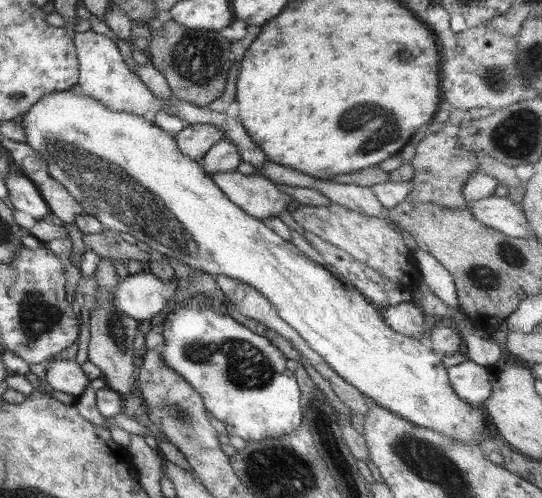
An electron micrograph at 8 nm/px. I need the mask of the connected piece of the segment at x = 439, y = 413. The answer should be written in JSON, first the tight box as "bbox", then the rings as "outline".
{"bbox":[18,85,490,449],"outline":[[[78,85],[68,90],[59,90],[58,92],[48,93],[44,95],[40,101],[36,101],[30,109],[27,109],[18,119],[23,125],[26,141],[25,143],[32,146],[36,151],[43,155],[48,166],[48,173],[68,193],[83,207],[83,210],[90,214],[108,230],[115,230],[120,233],[130,233],[138,242],[144,242],[148,247],[157,251],[161,255],[172,257],[189,265],[192,269],[199,269],[212,275],[227,275],[232,279],[237,279],[242,283],[251,285],[256,291],[259,291],[270,300],[270,303],[278,310],[278,315],[293,327],[305,339],[309,346],[334,370],[339,376],[342,376],[350,385],[357,387],[360,393],[368,396],[378,405],[384,409],[391,411],[394,415],[417,425],[418,427],[426,427],[433,429],[434,432],[442,434],[448,438],[454,439],[456,442],[462,444],[481,445],[488,449],[484,440],[488,436],[490,423],[485,416],[485,412],[476,409],[470,405],[462,396],[459,396],[449,382],[447,368],[443,364],[442,357],[438,355],[433,349],[430,349],[427,342],[418,340],[414,337],[406,337],[392,329],[381,317],[381,310],[379,307],[370,303],[355,287],[344,284],[332,274],[329,268],[310,260],[303,254],[292,242],[282,239],[270,227],[268,227],[262,220],[252,217],[246,213],[241,207],[238,207],[229,197],[213,182],[213,179],[208,175],[203,168],[202,163],[193,160],[178,149],[175,138],[165,130],[162,130],[158,125],[147,120],[144,116],[130,113],[127,111],[117,112],[116,110],[102,105],[100,101],[94,101],[92,97],[86,97],[81,93]]]}

